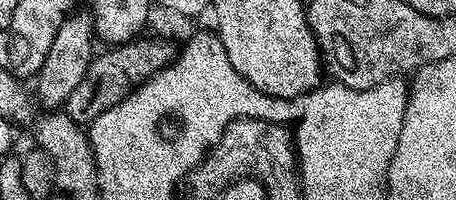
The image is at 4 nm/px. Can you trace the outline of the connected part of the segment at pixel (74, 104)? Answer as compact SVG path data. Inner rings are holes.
M139 37L130 43L120 43L107 50L111 51L104 55L96 54L92 58L85 77L81 77L80 83L67 98L65 113L81 125L89 125L97 117L101 117L105 109L113 109L113 105L125 101L125 97L135 88L142 87L147 80L174 63L177 58L177 47L175 51L174 45L163 39L143 40L143 37Z

